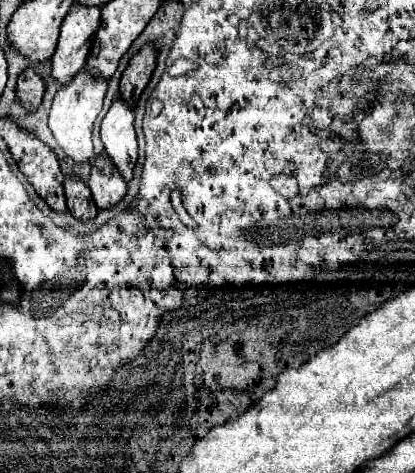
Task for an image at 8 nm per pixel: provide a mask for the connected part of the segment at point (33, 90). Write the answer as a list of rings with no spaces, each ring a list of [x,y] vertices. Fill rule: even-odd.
[[[33,67],[25,69],[17,79],[17,95],[23,101],[23,105],[29,111],[35,111],[43,99],[43,93],[45,93],[45,83],[41,75]]]

